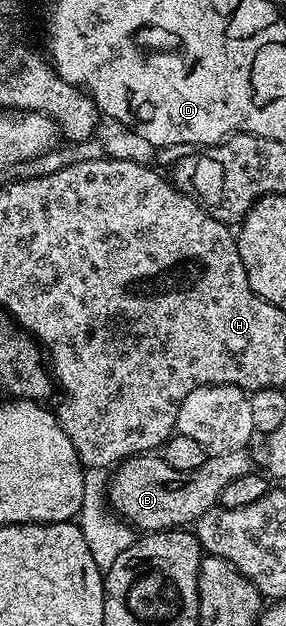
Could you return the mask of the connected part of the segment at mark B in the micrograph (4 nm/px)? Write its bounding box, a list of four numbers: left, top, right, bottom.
[107,448,253,531]

